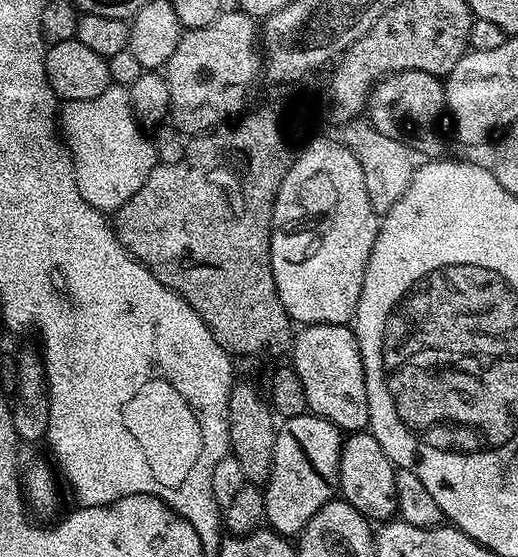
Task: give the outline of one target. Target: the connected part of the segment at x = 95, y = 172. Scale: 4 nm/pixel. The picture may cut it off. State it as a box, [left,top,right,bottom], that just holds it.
[58,83,158,211]

